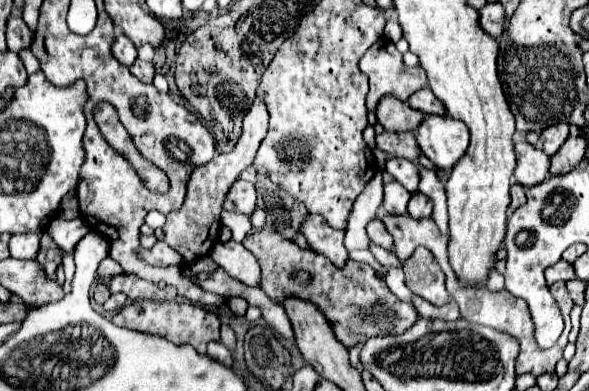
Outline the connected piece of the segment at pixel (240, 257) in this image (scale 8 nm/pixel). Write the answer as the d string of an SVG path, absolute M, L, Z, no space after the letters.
M233 239L227 243L217 241L215 247L209 251L209 257L217 265L221 265L231 277L239 279L245 285L257 287L259 275L261 275L259 263L257 263L255 255L251 251L247 251L241 243L233 241Z

